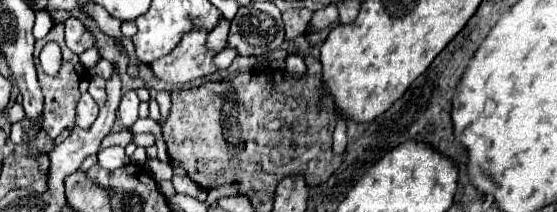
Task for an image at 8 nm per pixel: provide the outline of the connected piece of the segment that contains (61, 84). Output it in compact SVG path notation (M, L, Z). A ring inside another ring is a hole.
M62 22L54 24L46 38L36 40L34 60L36 60L36 70L38 70L38 80L40 80L40 86L42 86L42 94L44 94L44 124L42 124L42 128L54 140L62 130L72 130L74 128L74 124L76 124L76 104L78 104L78 98L80 98L80 82L88 76L88 72L80 64L80 58L76 54L72 54L72 50L66 46L66 42L64 42L64 24ZM46 42L56 42L62 48L62 70L54 78L46 76L42 72L42 68L40 68L40 62L38 62L38 54L40 54L42 46Z

